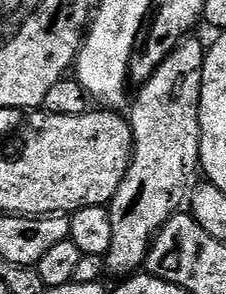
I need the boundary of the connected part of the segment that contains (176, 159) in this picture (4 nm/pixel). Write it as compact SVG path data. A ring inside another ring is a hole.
M183 38L172 49L166 58L160 62L158 69L151 74L146 83L137 89L138 97L129 105L128 119L134 135L134 152L130 156L130 165L120 182L120 190L109 202L110 217L112 218L112 246L108 246L104 264L118 275L134 274L146 263L146 255L150 252L155 236L162 226L183 207L191 187L190 175L200 168L200 94L204 78L204 62L207 49L202 48L198 40Z

